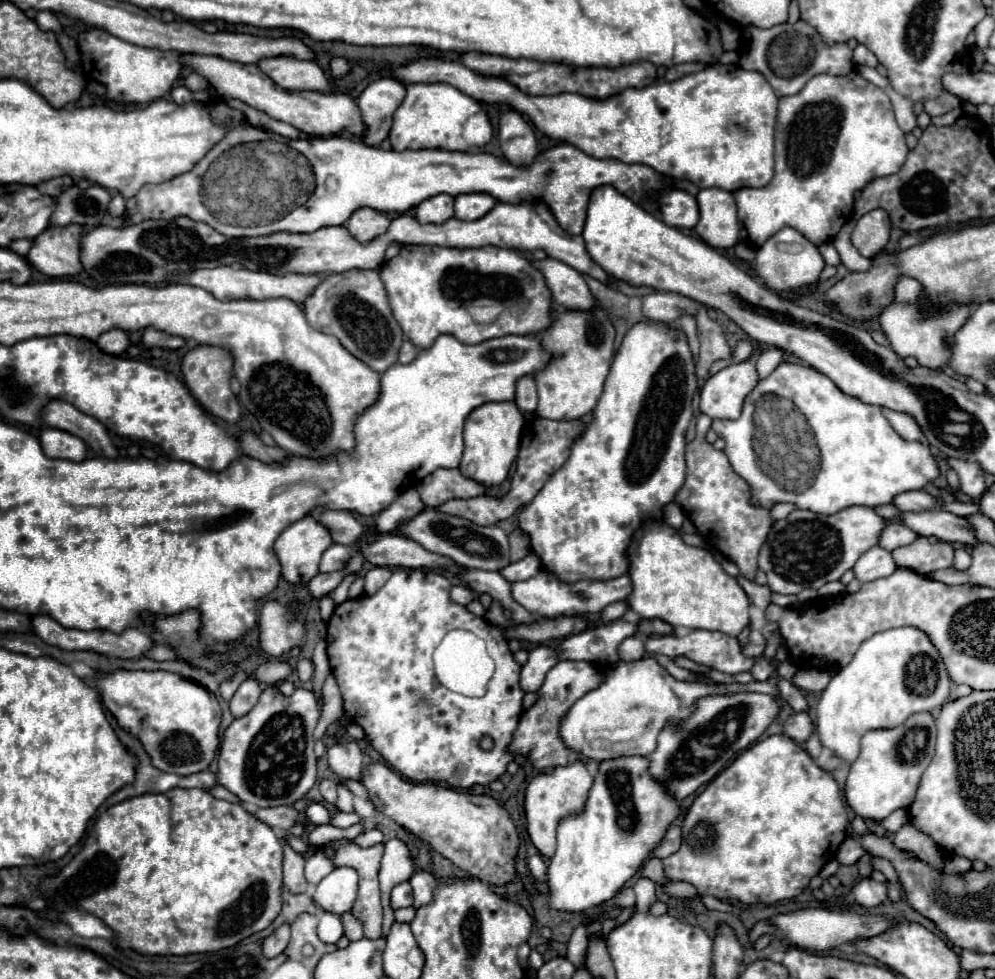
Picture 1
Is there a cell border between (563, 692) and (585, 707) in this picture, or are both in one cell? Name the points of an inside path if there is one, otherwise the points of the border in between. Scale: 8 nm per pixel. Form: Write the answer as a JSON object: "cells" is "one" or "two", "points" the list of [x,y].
{"cells":"two","points":[[561,739],[559,737],[559,725],[563,715],[585,693],[589,693],[589,691],[596,689],[596,686],[601,685],[604,679],[603,672]]}

